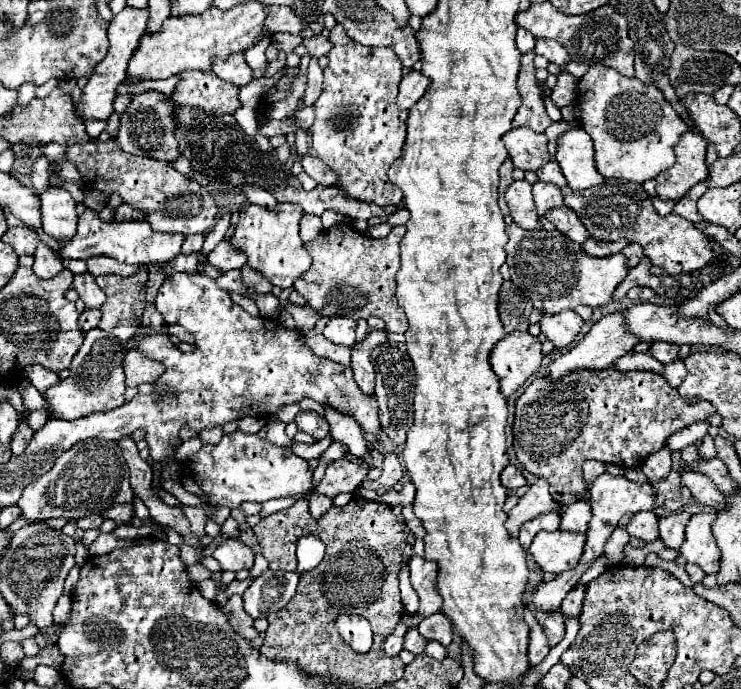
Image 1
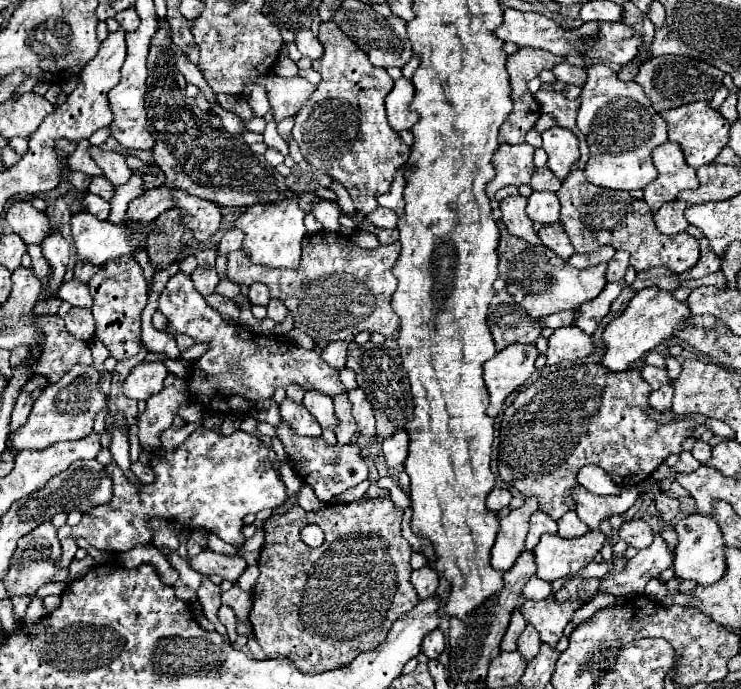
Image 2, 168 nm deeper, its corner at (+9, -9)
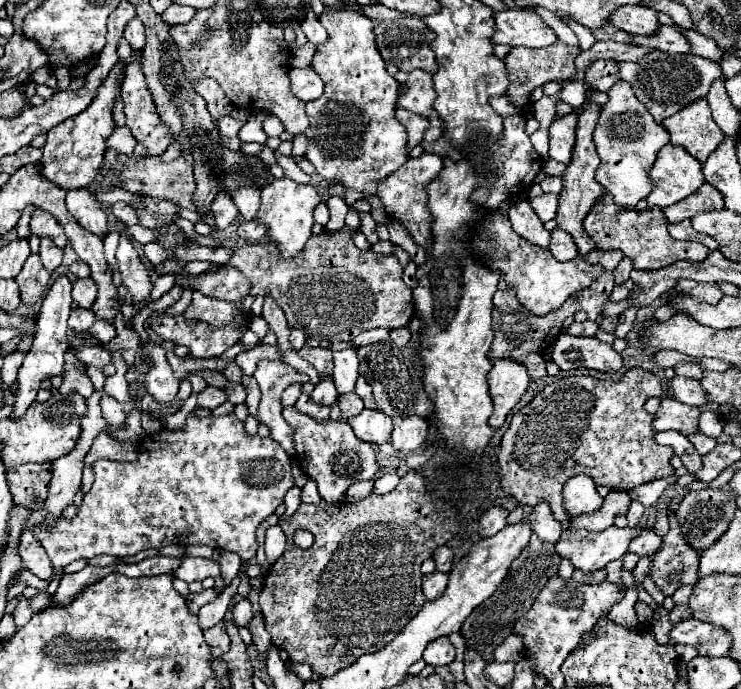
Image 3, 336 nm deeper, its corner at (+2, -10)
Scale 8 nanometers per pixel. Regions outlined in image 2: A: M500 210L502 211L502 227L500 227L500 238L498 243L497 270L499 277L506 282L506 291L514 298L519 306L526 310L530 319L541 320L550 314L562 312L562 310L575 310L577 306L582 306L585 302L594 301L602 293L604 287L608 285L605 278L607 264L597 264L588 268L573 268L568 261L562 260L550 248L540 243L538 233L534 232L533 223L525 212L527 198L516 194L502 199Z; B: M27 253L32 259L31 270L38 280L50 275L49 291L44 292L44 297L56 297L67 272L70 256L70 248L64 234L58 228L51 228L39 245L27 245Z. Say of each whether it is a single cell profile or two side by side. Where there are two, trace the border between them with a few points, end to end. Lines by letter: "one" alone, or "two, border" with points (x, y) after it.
A: two, border (502, 226), (510, 233), (521, 237), (531, 244), (539, 243)
B: two, border (39, 244), (40, 251), (50, 266), (50, 275)

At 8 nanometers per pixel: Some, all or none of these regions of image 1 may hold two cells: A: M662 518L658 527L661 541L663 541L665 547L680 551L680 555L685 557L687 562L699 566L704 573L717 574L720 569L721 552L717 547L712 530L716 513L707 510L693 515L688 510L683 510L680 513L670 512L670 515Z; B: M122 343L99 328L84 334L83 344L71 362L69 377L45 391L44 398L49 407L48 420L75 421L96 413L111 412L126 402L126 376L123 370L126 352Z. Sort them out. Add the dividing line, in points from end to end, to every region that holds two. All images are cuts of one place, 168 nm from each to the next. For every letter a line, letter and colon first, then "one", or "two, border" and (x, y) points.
A: two, border (691, 514), (686, 522), (684, 530), (685, 539), (679, 547), (680, 550)
B: one

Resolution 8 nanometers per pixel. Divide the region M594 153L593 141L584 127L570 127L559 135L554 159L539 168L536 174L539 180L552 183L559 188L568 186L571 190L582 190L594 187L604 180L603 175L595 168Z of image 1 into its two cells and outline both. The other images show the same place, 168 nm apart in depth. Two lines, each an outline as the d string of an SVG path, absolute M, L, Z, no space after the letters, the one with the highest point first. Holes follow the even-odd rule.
M570 127L559 135L553 156L571 190L588 189L604 180L595 168L594 153L593 141L584 127Z
M555 159L548 161L536 172L539 180L544 183L552 183L559 188L568 186L567 179L563 176L561 167Z

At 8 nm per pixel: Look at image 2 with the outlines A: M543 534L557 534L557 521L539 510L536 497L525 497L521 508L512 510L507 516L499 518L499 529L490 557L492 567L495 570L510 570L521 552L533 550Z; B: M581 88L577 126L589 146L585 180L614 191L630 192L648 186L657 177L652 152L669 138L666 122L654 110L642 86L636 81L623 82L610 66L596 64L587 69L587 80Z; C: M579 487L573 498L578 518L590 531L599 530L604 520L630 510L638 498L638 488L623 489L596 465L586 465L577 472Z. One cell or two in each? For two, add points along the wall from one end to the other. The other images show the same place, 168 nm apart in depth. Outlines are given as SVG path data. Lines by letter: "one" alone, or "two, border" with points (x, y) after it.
A: two, border (538, 510), (529, 518), (523, 550)
B: one
C: two, border (579, 486), (582, 485), (592, 492), (599, 494), (617, 494), (623, 489)

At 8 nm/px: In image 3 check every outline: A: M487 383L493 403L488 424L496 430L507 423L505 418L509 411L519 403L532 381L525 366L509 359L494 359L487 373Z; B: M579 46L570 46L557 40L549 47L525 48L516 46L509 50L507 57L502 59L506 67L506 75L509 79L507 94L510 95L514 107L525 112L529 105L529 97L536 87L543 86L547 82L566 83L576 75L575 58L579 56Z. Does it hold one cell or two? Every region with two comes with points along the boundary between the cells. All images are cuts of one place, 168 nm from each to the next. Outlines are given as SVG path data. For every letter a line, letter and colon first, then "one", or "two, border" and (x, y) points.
A: one
B: one

